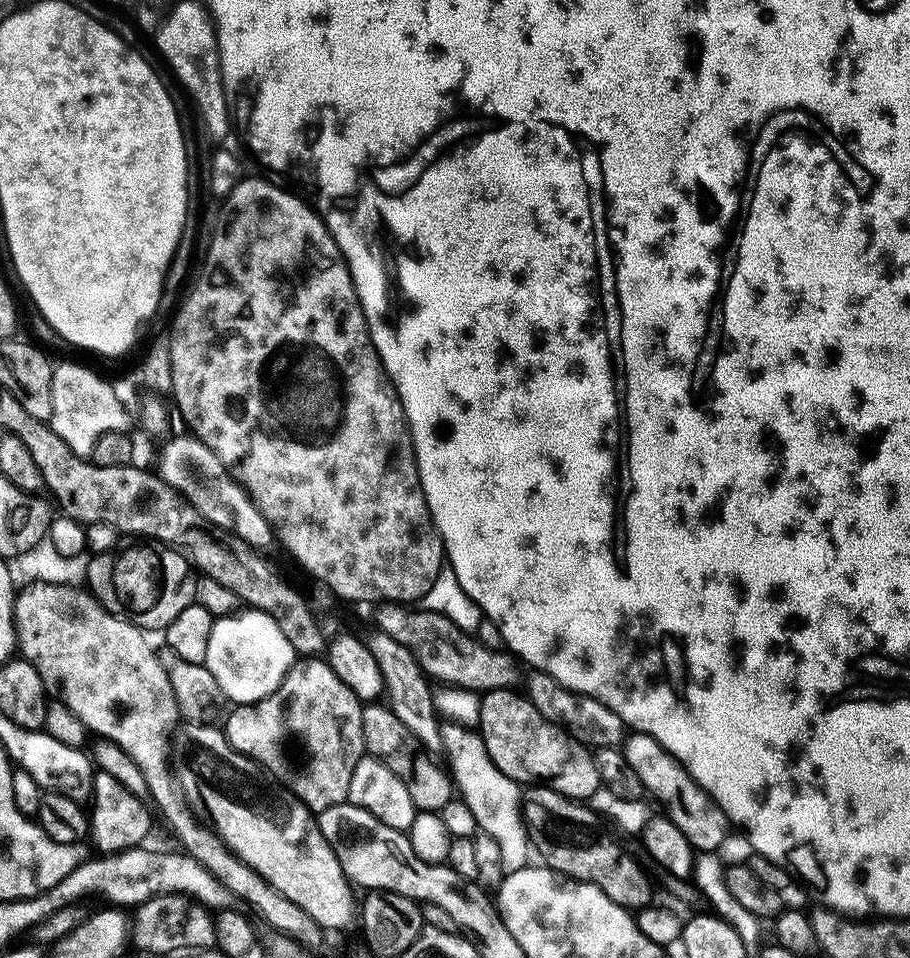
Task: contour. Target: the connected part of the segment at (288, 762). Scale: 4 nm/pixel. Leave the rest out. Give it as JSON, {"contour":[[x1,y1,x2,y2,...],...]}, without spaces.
{"contour":[[297,659,296,663,292,665,292,669,285,674,284,680,278,686,278,690,271,692,264,700,259,700,253,704,241,704,233,707,231,710,233,712,229,714,228,721,224,724,224,736,228,739,229,746,234,751,241,752,242,755,249,756,252,760,257,760,278,783,285,784,296,795,295,799,303,804,305,808,319,814,326,811,330,806,347,801,348,791,350,790,350,777,354,774,354,766,358,766,358,762,363,760,366,755,364,735,362,734,362,714,364,713,364,708,362,707,362,701,340,681,338,674,334,674,334,670,328,665,327,659]]}

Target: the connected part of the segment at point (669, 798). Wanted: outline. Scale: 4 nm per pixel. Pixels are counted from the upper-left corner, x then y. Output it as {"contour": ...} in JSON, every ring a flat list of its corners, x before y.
{"contour":[[633,731,625,739,622,751,626,762,637,772,638,778,642,778,642,786,649,797,660,800,663,811,668,819,686,834,686,838,692,844,693,849,700,852,716,852,724,844,728,836,730,821,728,815,716,805,715,800,708,795,706,789,691,776,681,764,676,761,668,751,657,742,653,736,647,736,645,732]]}

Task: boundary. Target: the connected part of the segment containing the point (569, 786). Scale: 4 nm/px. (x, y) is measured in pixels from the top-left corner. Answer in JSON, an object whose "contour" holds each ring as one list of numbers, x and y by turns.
{"contour":[[499,688,480,696,478,731,494,766,521,786,553,788,569,800,591,801,591,796,602,788,593,749,578,743,565,728,544,717,527,695,518,693]]}

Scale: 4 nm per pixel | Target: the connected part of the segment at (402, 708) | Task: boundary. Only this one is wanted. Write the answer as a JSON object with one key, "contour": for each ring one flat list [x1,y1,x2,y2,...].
{"contour":[[376,630,373,633,372,640,369,639,367,645,374,654,374,662,378,662,378,670,382,670,387,695,392,698,390,707,393,714,403,722,406,730,410,730,410,734,414,734,414,738,418,738,418,742,424,745,429,753,436,754,436,751,439,753,442,748,441,721,438,719,433,689,428,689,429,677,425,676,414,654,410,654,406,646,394,642,394,638,390,638,382,631]]}

